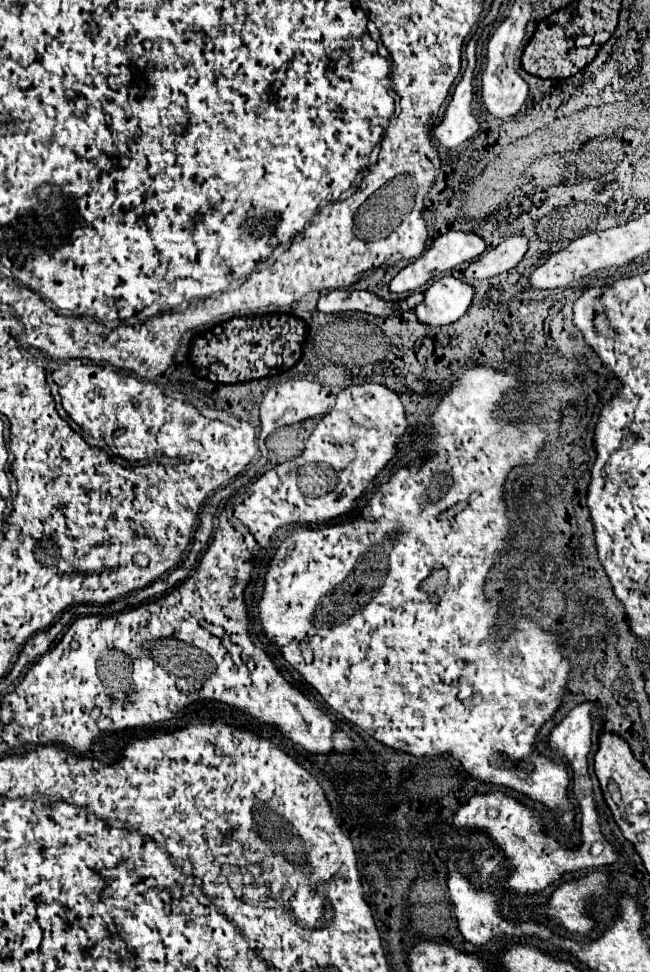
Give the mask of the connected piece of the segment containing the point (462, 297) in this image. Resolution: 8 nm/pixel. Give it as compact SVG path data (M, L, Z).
M453 275L441 277L425 289L423 301L415 307L417 321L431 327L449 325L465 315L471 305L473 293L473 287L463 283L461 279Z

